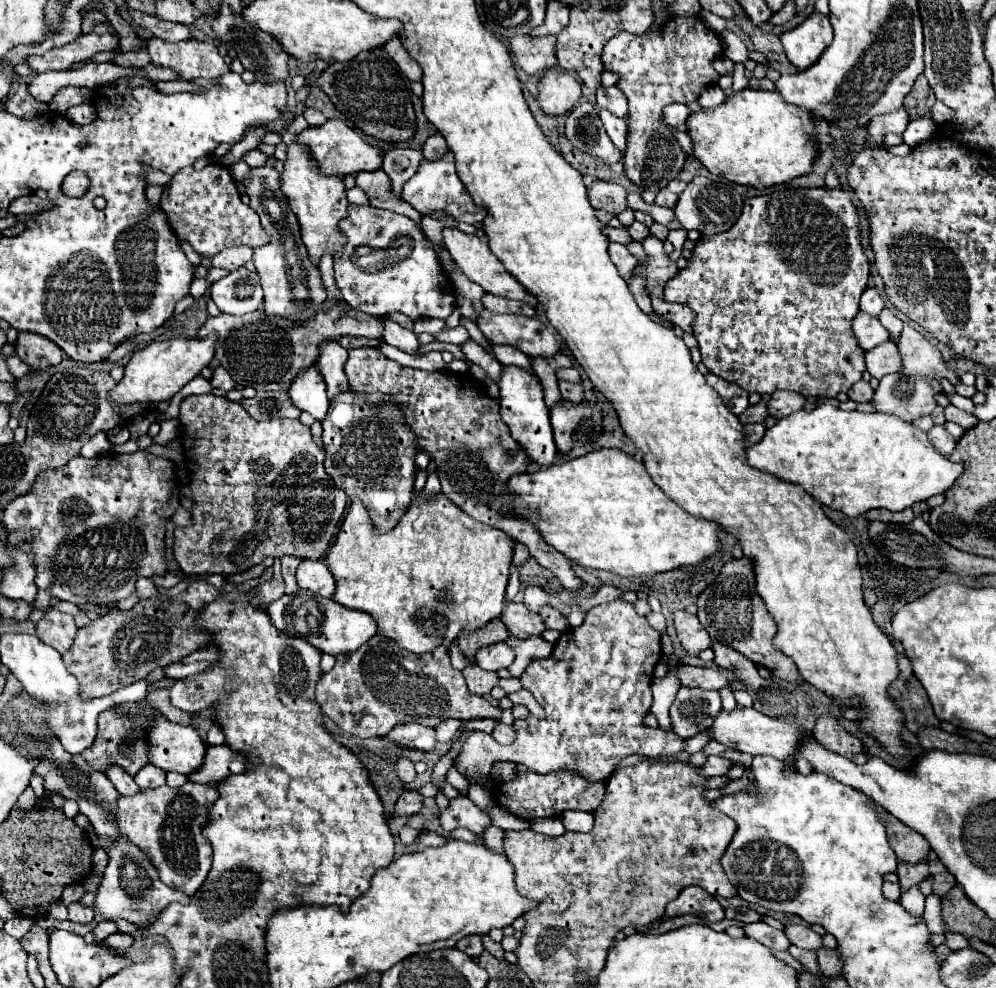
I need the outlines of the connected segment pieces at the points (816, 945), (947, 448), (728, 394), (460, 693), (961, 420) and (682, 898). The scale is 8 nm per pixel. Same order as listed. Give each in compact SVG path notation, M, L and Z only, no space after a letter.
M790 925L786 927L786 937L790 939L792 945L802 947L802 949L820 949L822 947L822 937L812 929L812 927L804 927L804 925Z
M934 425L928 431L928 439L934 445L934 449L940 451L942 455L950 455L954 451L954 447L956 447L956 439L944 429L944 425Z
M708 373L706 375L706 381L708 385L712 385L718 395L724 399L726 407L734 413L734 415L740 415L750 403L748 403L748 393L740 387L736 387L736 383L730 383L730 381L724 381L724 379L718 379L716 375Z
M376 633L368 643L364 643L360 649L354 653L344 653L336 657L336 665L324 673L324 677L318 683L316 689L316 703L322 705L322 711L346 733L356 735L360 739L368 737L382 737L386 735L392 727L400 723L420 723L424 727L436 727L438 723L446 719L460 719L460 721L470 721L470 719L493 718L500 720L502 710L492 707L484 697L472 695L466 687L466 681L460 671L456 671L450 665L448 651L444 647L438 647L432 653L424 655L414 655L408 653L396 643L384 639L384 635Z
M952 404L944 409L944 415L947 421L952 421L963 427L965 430L974 427L979 422L974 415L968 414Z
M700 885L684 887L680 891L680 895L672 903L668 903L664 919L686 915L686 913L698 915L698 917L702 917L704 921L710 921L710 923L724 919L724 909L718 903L718 899L708 895Z

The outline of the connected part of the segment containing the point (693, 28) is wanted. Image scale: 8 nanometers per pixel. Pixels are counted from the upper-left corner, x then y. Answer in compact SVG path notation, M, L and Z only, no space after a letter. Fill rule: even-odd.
M670 17L660 33L622 33L606 43L602 55L604 69L620 75L616 87L624 91L630 105L630 133L624 153L626 177L640 189L658 193L680 173L686 155L668 131L668 125L660 119L660 111L670 103L692 103L704 87L716 83L720 75L714 71L712 61L721 55L720 37L712 37L712 31L698 17Z

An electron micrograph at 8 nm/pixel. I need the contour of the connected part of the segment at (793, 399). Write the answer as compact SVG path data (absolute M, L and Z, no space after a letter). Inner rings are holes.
M774 391L770 401L768 401L768 415L782 419L788 417L794 411L800 411L804 407L806 399L800 393L792 393L792 391Z

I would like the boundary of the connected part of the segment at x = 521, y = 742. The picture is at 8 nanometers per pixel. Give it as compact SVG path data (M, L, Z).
M622 599L602 603L586 613L586 619L580 627L568 629L556 641L552 655L548 659L534 659L526 671L520 675L524 689L528 689L534 699L544 707L546 717L536 719L520 719L514 721L516 743L500 745L492 739L492 735L482 731L472 731L462 735L462 749L454 759L454 767L462 777L468 779L470 785L478 785L480 779L490 777L490 769L498 761L522 763L534 773L552 773L552 771L570 771L588 781L602 781L612 775L614 767L620 759L640 753L648 757L658 757L662 753L674 755L684 749L684 739L680 739L674 731L648 729L642 719L648 715L648 705L652 705L652 673L656 663L662 657L660 635L648 625L646 617L638 615L632 603Z

